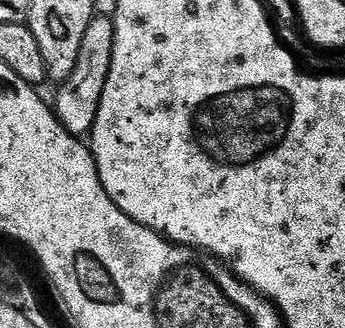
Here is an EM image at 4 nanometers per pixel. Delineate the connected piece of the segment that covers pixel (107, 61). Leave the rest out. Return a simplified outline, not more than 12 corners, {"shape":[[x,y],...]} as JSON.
{"shape":[[94,18],[60,84],[57,120],[85,137],[111,73],[113,21]]}

